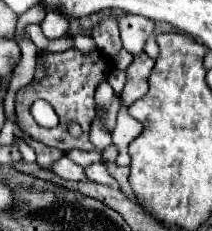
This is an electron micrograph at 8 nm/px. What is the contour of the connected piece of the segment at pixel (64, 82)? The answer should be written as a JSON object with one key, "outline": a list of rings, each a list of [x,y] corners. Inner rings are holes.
{"outline":[[[76,49],[70,51],[62,51],[62,53],[44,53],[42,61],[46,63],[46,79],[40,79],[38,83],[30,83],[22,89],[16,91],[16,115],[18,115],[18,125],[22,127],[22,131],[26,131],[28,135],[40,139],[42,143],[56,147],[60,151],[70,151],[70,149],[80,149],[80,151],[92,151],[94,145],[88,139],[90,133],[90,123],[94,119],[94,91],[96,87],[108,79],[108,63],[102,57],[102,53],[94,51],[92,55],[82,55]],[[36,99],[44,99],[48,101],[54,111],[60,117],[60,127],[54,129],[44,129],[40,125],[36,125],[36,121],[30,115],[30,107]],[[68,121],[78,121],[82,127],[82,137],[80,139],[72,139],[66,131],[66,123]]]}

